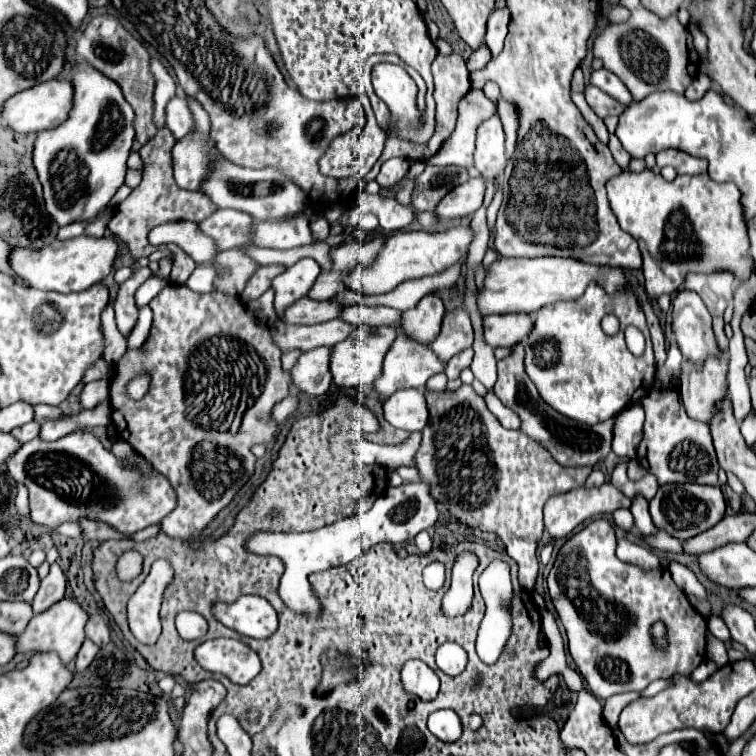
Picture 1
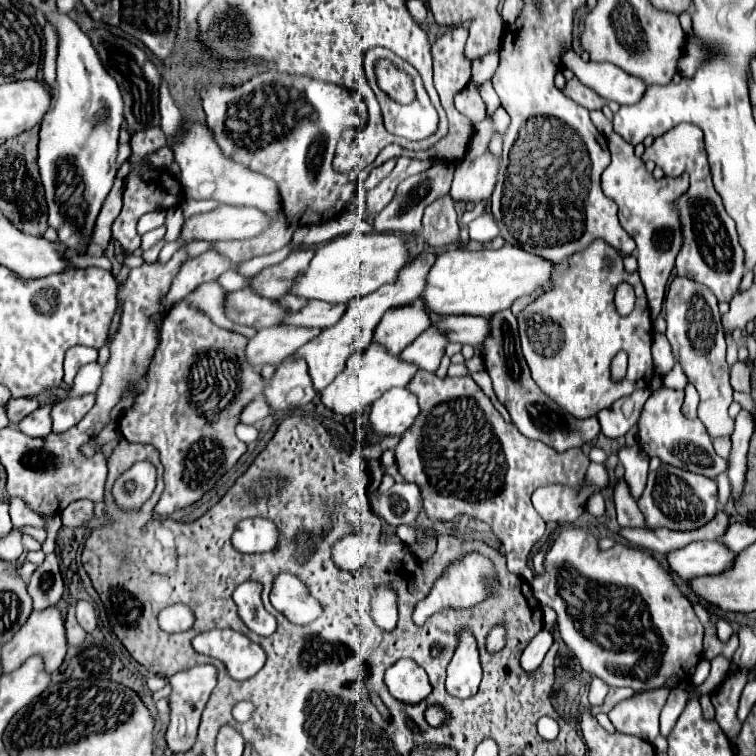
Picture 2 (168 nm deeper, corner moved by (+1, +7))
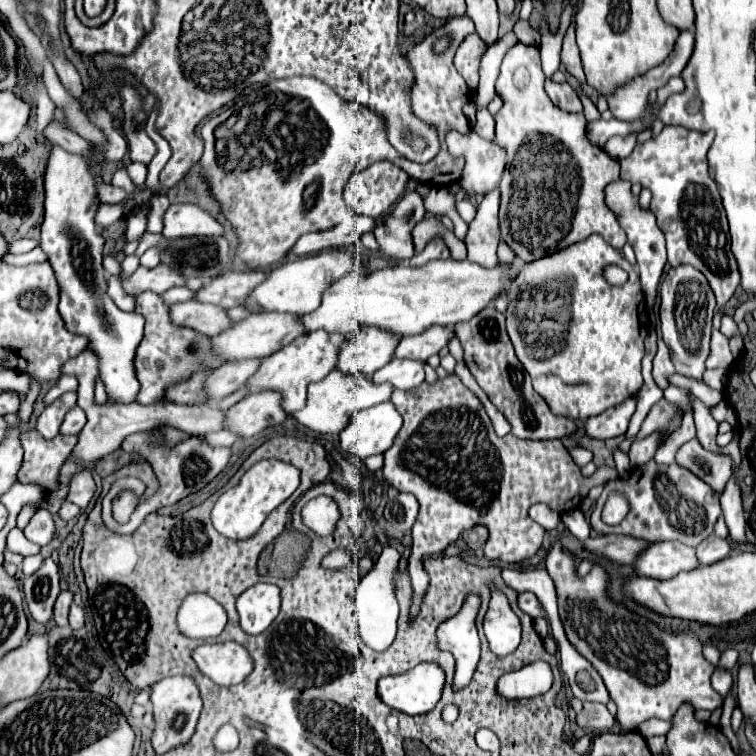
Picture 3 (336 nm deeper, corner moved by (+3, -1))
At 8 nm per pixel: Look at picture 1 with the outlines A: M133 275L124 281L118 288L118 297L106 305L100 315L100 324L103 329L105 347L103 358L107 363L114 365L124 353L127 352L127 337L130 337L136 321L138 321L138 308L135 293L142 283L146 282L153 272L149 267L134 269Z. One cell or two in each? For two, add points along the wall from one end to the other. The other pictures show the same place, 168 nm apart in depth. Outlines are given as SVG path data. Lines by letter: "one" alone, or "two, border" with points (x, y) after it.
A: two, border (113, 302), (116, 327), (126, 337)

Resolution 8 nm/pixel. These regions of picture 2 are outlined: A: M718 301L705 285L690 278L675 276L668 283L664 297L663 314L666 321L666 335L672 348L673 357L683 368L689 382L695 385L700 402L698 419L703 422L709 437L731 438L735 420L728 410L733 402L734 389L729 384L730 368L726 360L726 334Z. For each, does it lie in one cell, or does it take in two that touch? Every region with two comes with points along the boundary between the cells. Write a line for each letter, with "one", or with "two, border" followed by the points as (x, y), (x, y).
A: one

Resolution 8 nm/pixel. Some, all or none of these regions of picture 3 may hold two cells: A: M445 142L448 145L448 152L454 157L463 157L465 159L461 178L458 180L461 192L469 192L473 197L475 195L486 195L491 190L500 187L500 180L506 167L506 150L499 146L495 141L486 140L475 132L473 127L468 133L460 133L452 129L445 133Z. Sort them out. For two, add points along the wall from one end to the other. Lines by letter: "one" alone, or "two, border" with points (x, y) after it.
A: one

